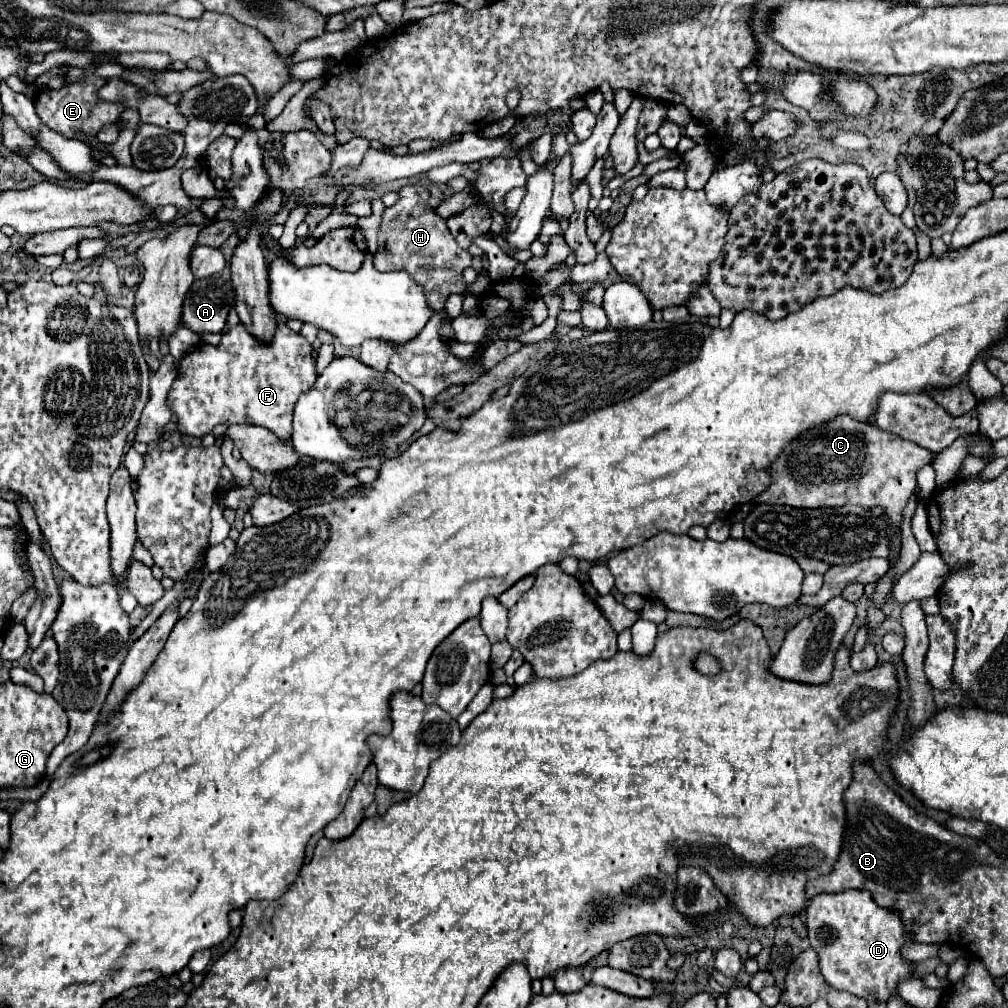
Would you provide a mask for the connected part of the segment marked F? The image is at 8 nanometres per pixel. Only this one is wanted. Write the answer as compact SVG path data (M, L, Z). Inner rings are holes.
M278 323L272 343L264 345L256 341L244 325L226 331L218 345L200 343L192 353L184 355L178 367L178 375L168 391L168 407L178 417L178 429L182 435L204 437L220 423L250 423L272 429L280 439L288 441L292 435L292 409L300 397L312 389L316 381L316 367L312 363L312 345L286 323Z

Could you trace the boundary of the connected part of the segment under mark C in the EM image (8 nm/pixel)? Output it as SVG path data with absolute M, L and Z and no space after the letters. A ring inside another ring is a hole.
M840 415L820 427L804 431L782 449L780 457L770 465L770 487L756 497L756 503L780 503L796 509L840 507L846 503L862 507L882 505L886 507L890 527L896 531L900 529L902 509L914 493L916 471L928 465L930 459L932 453L914 441L876 429L872 423Z

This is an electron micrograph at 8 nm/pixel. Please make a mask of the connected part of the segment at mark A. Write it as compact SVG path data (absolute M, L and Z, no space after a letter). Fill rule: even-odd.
M222 275L196 279L182 303L182 325L196 335L222 333L236 295L232 281Z

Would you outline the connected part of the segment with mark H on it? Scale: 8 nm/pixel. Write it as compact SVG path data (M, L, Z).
M408 185L400 191L398 203L384 209L374 265L386 265L384 271L394 271L396 265L400 271L408 271L420 285L426 287L426 299L440 311L440 305L446 305L452 293L468 293L462 273L472 267L472 255L454 241L446 221L428 205L428 189L422 185Z

